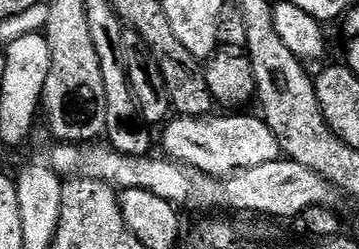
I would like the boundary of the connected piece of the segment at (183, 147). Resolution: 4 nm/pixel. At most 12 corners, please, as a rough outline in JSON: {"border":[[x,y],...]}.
{"border":[[258,114],[175,117],[164,156],[220,177],[281,158]]}

